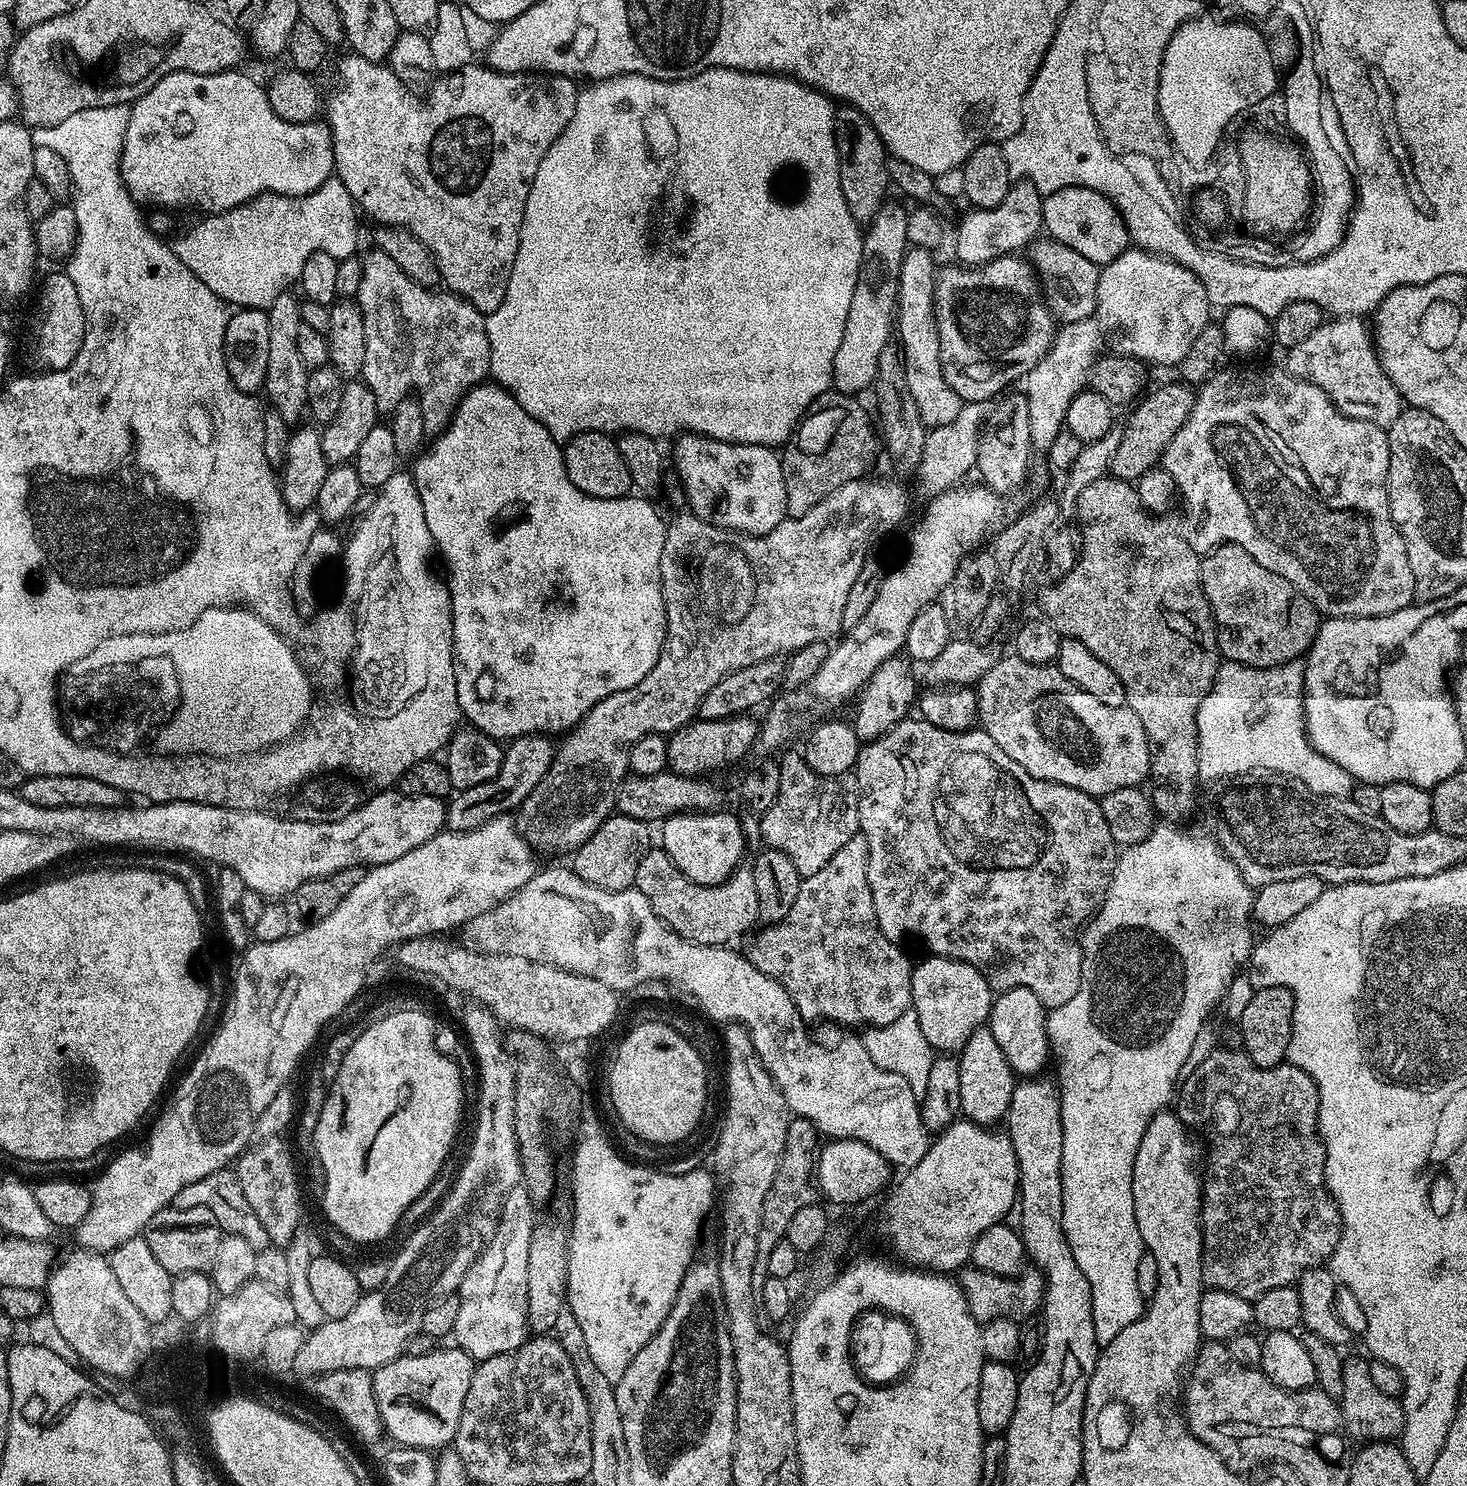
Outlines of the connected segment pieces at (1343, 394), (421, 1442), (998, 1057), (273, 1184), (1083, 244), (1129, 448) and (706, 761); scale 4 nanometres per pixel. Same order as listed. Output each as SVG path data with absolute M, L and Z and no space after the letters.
M1338 316L1325 319L1323 324L1310 334L1310 338L1287 349L1287 371L1299 380L1321 388L1342 414L1366 422L1374 422L1385 430L1401 414L1400 392L1382 370L1376 357L1376 342L1373 333L1358 316Z
M440 1346L430 1354L399 1356L394 1362L375 1369L372 1377L374 1398L378 1402L384 1432L405 1448L440 1450L451 1445L456 1438L458 1418L462 1418L466 1393L470 1391L473 1367L472 1357L462 1349Z
M982 1026L970 1034L966 1046L958 1053L958 1059L958 1094L963 1119L985 1126L999 1125L999 1120L1001 1123L1008 1115L1010 1098L1018 1083L1010 1062L1006 1062L1006 1054L1002 1054L1002 1046L998 1046L989 1028Z
M272 1136L269 1140L253 1143L240 1153L234 1164L234 1171L238 1182L242 1186L242 1194L246 1194L246 1202L254 1214L258 1214L258 1222L266 1229L269 1241L276 1246L287 1245L300 1224L300 1180L296 1177L296 1164L292 1161L292 1152L288 1149L287 1139Z
M1063 188L1054 194L1043 197L1044 223L1047 235L1053 240L1070 246L1070 250L1078 250L1082 258L1090 258L1098 266L1114 262L1128 251L1130 241L1124 219L1118 210L1101 192L1089 188Z
M1183 382L1175 383L1164 384L1161 388L1154 389L1152 393L1149 391L1131 409L1133 412L1128 416L1128 425L1120 432L1118 450L1114 450L1112 455L1110 472L1115 479L1135 482L1142 474L1146 474L1146 470L1157 467L1161 463L1170 438L1174 438L1174 434L1182 430L1196 401L1196 392Z
M751 715L731 716L725 720L702 720L693 718L676 732L667 737L668 741L668 768L680 776L703 777L703 772L716 772L719 768L728 768L736 764L748 751L753 751L758 735L757 721L751 720Z

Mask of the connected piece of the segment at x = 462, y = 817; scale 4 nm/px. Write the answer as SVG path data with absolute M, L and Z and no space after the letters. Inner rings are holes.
M533 734L531 736L517 736L515 740L511 741L504 748L504 761L498 770L498 774L494 774L494 778L490 778L490 782L482 782L482 786L470 786L469 788L457 791L447 801L447 831L469 832L478 826L482 826L488 820L494 819L495 816L503 816L511 813L513 810L519 809L521 802L530 794L530 790L534 790L534 786L538 786L538 782L542 782L546 770L550 770L552 760L556 757L557 745L555 743L551 744L548 740L551 739L547 735Z

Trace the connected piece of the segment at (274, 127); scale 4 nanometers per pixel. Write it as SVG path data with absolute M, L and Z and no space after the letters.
M233 70L230 72L215 72L214 74L190 74L189 72L175 72L166 78L162 78L149 90L145 96L131 105L132 113L130 122L126 126L126 138L120 151L120 177L124 183L124 189L131 194L137 205L156 204L157 209L173 210L172 208L197 208L200 214L219 214L229 212L232 208L237 208L243 204L250 204L257 196L265 194L275 194L278 196L305 196L322 182L333 179L336 163L334 162L334 146L332 145L332 130L327 123L319 119L311 120L305 124L295 124L286 122L278 118L270 110L268 93L265 85L255 84L244 70Z

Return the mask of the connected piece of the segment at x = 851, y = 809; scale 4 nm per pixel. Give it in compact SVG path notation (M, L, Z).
M785 751L784 757L779 757L778 763L782 782L778 782L778 798L774 798L771 806L760 817L760 840L767 847L774 850L782 850L790 862L794 862L794 870L803 878L810 874L818 874L838 849L846 846L850 838L854 838L860 832L860 815L858 814L858 798L860 791L856 785L856 777L852 772L844 772L841 776L823 776L813 770L799 751Z

